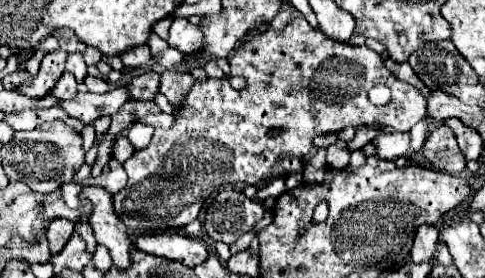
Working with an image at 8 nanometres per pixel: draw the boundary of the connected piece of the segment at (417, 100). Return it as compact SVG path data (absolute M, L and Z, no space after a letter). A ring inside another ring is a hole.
M297 17L287 23L283 31L265 31L251 35L241 49L229 59L231 75L243 77L247 81L245 89L235 91L229 85L229 79L207 79L197 81L189 91L185 103L173 111L175 125L171 129L155 129L151 143L131 155L125 161L125 171L129 181L125 189L113 195L113 209L127 225L129 233L137 235L155 235L167 231L167 227L185 227L195 221L205 199L215 191L221 191L225 185L257 185L263 181L271 167L283 155L303 157L313 147L315 135L337 133L345 127L359 125L381 125L383 133L409 131L417 121L427 115L427 101L421 93L407 85L405 81L395 79L395 75L383 65L381 55L369 47L353 47L349 43L333 41L323 31L315 31L305 17ZM377 85L389 85L393 99L377 107L367 99L367 91ZM271 127L281 127L283 133L269 137Z

